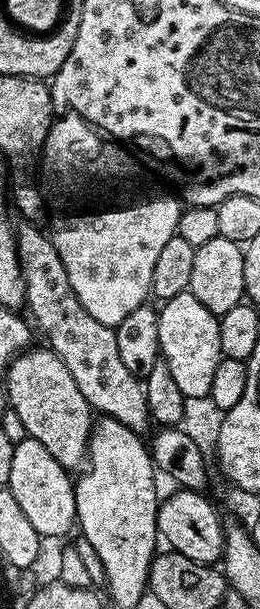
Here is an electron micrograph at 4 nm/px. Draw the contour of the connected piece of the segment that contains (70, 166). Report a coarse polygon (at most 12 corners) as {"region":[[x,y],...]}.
{"region":[[77,114],[42,155],[53,246],[113,328],[149,301],[181,199]]}

